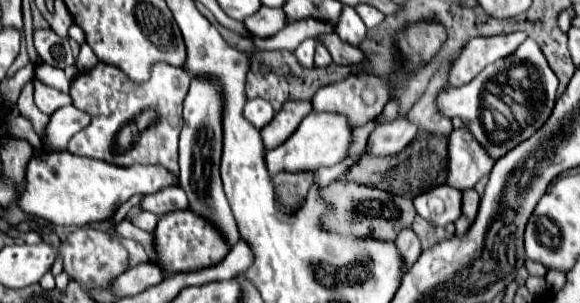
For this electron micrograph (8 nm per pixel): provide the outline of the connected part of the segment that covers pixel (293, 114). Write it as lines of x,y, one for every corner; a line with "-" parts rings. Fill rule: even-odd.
286,102
282,110
272,118
270,124
266,124
260,134
266,148
280,146
302,122
304,116
308,116
312,110
310,102

